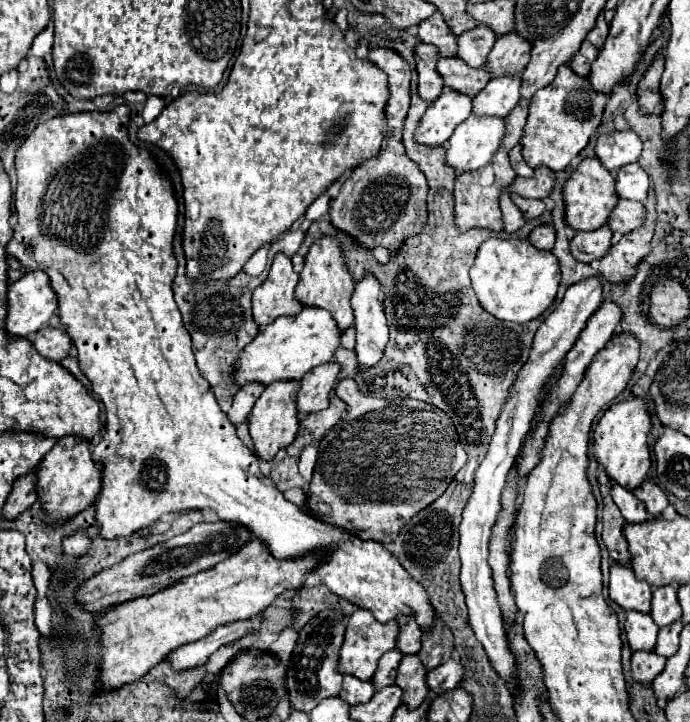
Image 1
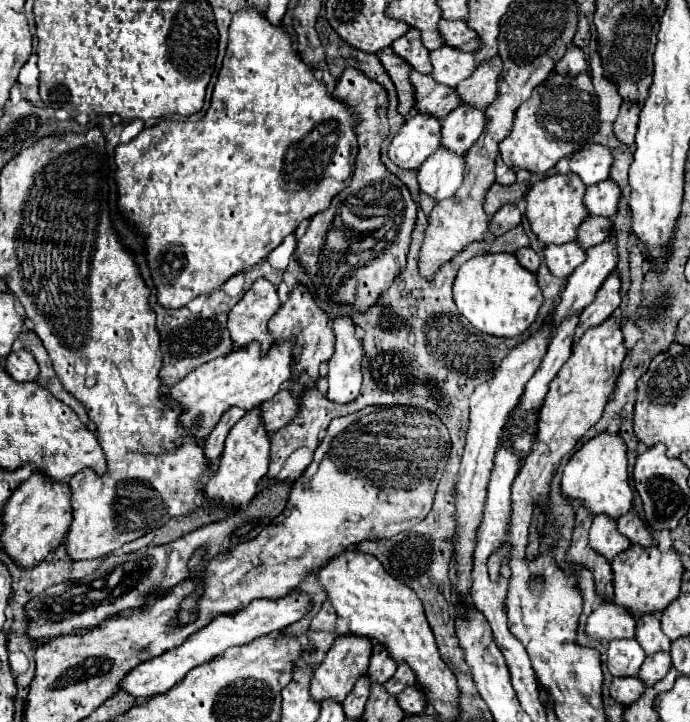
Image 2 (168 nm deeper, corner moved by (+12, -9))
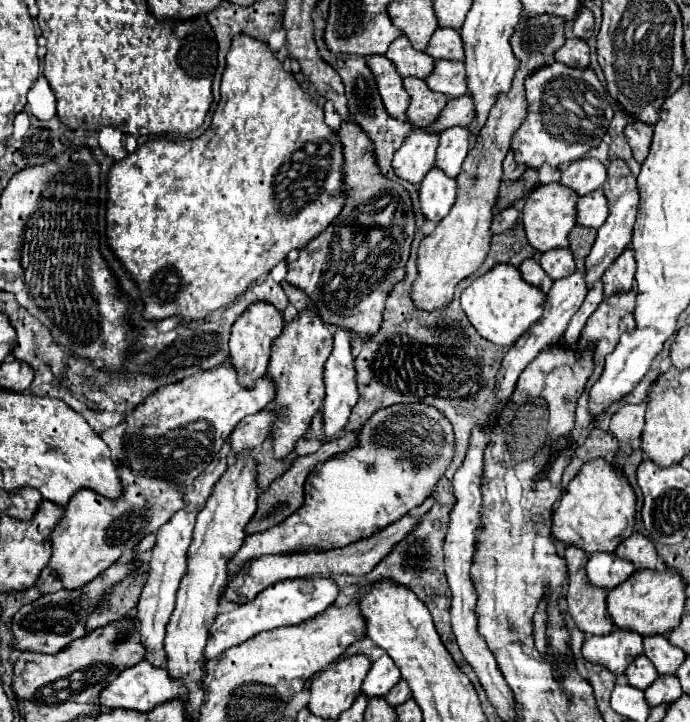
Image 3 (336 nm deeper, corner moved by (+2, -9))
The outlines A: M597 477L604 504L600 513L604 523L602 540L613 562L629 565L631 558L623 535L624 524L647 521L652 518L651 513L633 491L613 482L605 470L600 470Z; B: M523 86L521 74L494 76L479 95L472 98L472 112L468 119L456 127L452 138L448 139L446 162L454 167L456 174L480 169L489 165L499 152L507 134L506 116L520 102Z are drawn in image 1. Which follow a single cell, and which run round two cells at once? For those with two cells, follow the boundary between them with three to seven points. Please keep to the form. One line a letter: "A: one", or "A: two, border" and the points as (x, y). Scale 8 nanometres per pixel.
A: two, border (613, 482), (610, 488), (610, 495), (626, 522)
B: two, border (473, 114), (492, 114), (504, 118)

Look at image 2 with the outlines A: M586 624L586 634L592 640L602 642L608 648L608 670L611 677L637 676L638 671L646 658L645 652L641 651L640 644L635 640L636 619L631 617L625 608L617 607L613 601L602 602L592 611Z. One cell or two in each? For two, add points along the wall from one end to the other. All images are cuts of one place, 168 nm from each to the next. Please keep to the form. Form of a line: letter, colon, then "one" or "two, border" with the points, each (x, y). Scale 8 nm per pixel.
A: two, border (634, 639), (613, 639), (606, 646)

